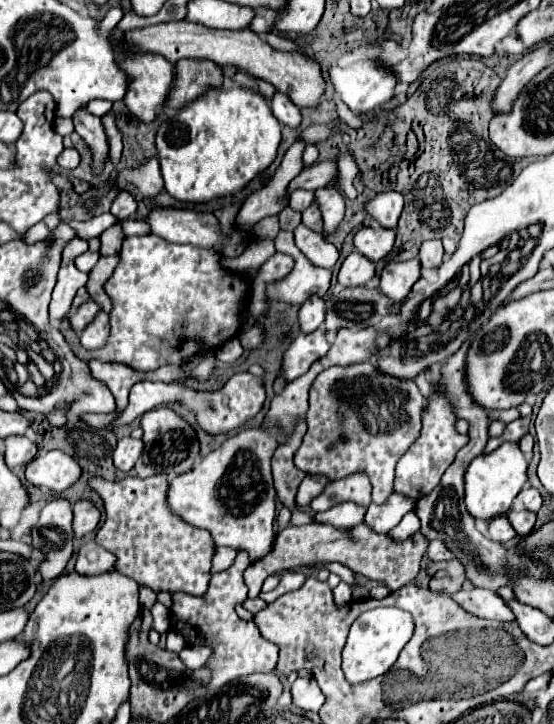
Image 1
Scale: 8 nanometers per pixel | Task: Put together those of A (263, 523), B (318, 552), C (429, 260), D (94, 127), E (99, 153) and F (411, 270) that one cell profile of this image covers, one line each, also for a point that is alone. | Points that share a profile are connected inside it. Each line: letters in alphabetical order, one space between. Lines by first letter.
A
B
C
D E
F

